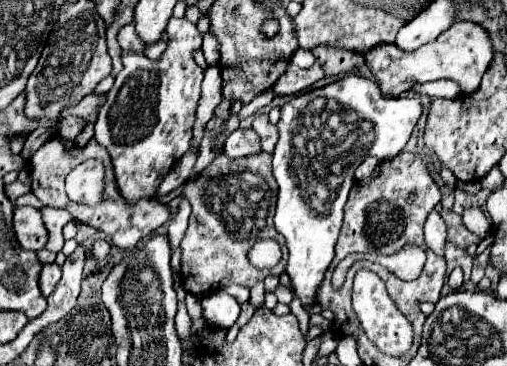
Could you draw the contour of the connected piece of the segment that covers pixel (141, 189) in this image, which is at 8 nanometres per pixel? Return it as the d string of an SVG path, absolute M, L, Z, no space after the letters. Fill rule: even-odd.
M171 18L167 26L169 46L159 62L153 62L145 56L135 56L135 52L123 52L121 62L123 70L115 76L113 88L107 92L107 100L99 110L95 122L95 140L107 148L119 194L125 198L127 204L137 204L143 198L151 198L163 178L169 174L173 164L189 150L193 122L195 122L195 108L201 96L201 82L203 70L193 60L193 50L201 48L201 34L195 24L187 18Z

